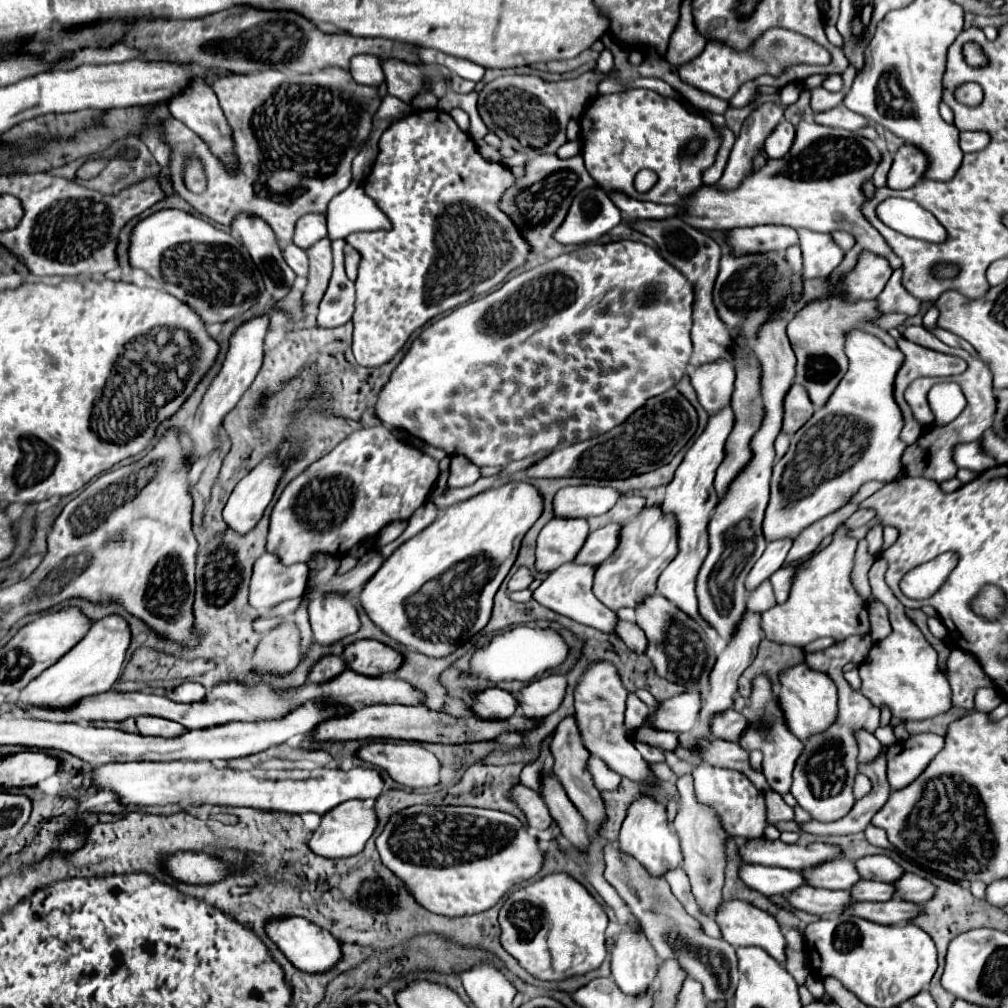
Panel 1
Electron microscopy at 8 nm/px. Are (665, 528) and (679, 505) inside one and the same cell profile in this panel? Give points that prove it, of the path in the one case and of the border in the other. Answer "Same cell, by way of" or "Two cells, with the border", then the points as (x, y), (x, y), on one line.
Two cells, with the border (657, 594), (657, 582), (662, 571), (676, 558), (679, 551), (678, 522), (675, 520), (673, 513), (663, 512), (662, 509)

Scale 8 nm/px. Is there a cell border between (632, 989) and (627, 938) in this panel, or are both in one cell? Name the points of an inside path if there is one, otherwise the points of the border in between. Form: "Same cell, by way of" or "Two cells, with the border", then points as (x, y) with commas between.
Same cell, by way of (626, 963)

